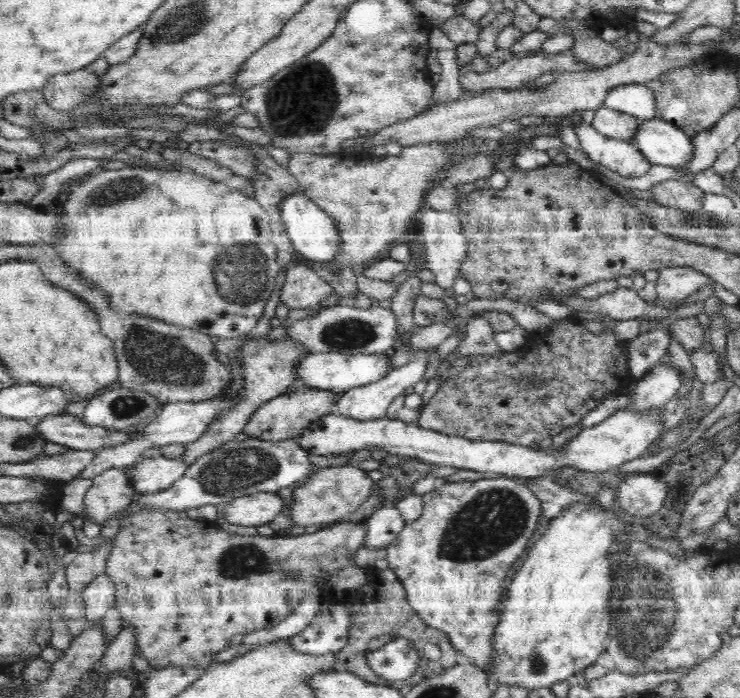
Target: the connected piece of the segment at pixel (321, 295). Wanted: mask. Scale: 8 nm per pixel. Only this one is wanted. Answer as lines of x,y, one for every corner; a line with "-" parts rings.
307,261
287,267
280,301
289,310
310,309
322,303
334,292
332,285
322,279

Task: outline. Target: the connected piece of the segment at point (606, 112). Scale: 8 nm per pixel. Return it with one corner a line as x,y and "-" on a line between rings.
602,105
601,108
595,110
595,116
591,124
604,136
631,140
641,121
635,116
626,115
623,112
615,111

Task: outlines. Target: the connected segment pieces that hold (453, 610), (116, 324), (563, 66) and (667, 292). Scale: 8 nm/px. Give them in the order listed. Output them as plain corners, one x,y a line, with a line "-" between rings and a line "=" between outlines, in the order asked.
491,475
475,481
448,483
437,488
434,492
429,492
421,497
423,500
423,510
422,514
420,514
420,518
414,520
414,522
410,522
410,524
406,523
406,526
401,530
398,538
384,550
383,556
388,560
389,568
393,570
399,583
404,585
406,600
409,602
408,605
412,606
422,621
432,628
444,631
444,633
448,635
452,646
459,653
465,654
468,658
472,658
476,666
484,671
488,668
488,664
492,664
493,632
495,631
495,626
499,623
499,616
501,615
504,605
504,598
501,597
500,588
502,588
504,580
508,578
508,574
510,574
509,570
513,562
518,560
518,557
526,550
529,538
532,538
538,526
539,518
543,513
542,502
521,480
513,477
=
104,312
96,314
100,318
102,332
114,342
122,388
147,392
165,405
218,398
218,394
230,384
231,366
216,360
215,343
200,331
157,319
148,320
148,316
116,320
116,316
104,316
=
564,50
558,55
542,55
542,53
534,53
532,55
524,57
513,57
510,60
506,60
497,68
492,68
488,72
476,73
475,71
467,71
459,73
459,83
464,91
469,90
471,93
476,91
484,91
485,89
520,89
532,79
538,78
543,72
578,72
580,70
600,70
601,68
594,65
586,65
586,63
580,63
571,51
=
674,266
659,270
659,277
655,288
658,297
664,299
664,308
667,312
678,310
677,305
689,295
696,293
700,287
712,283
709,276
684,266

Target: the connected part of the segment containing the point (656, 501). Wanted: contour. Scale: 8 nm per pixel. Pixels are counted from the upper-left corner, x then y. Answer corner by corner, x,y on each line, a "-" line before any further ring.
636,473
624,476
616,484
616,504
627,515
643,518
653,515
662,508
667,488
661,478
650,473

